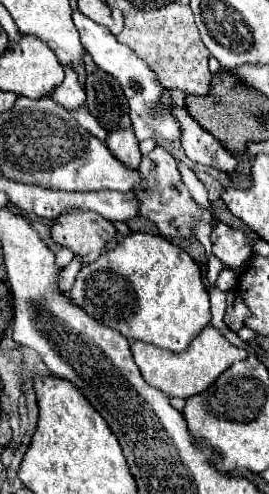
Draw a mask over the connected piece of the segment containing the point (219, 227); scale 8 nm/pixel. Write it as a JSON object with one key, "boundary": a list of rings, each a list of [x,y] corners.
{"boundary":[[[217,222],[211,234],[213,242],[213,254],[227,264],[229,268],[245,268],[253,250],[249,240],[241,230],[235,230],[223,222]]]}

